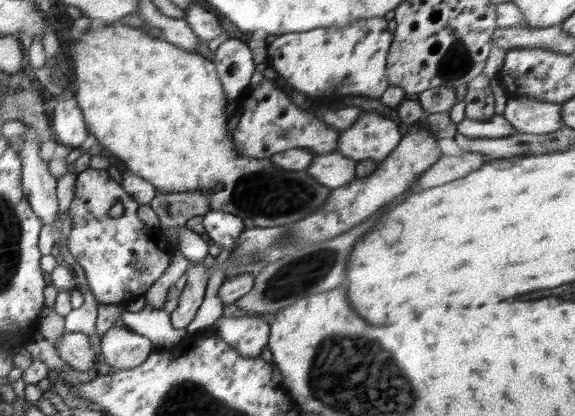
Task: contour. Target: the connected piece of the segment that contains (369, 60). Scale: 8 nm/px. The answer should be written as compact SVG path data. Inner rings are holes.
M384 17L362 18L347 26L315 28L277 36L267 44L268 61L287 83L308 98L353 95L380 99L389 85L386 58L393 38L393 24Z

